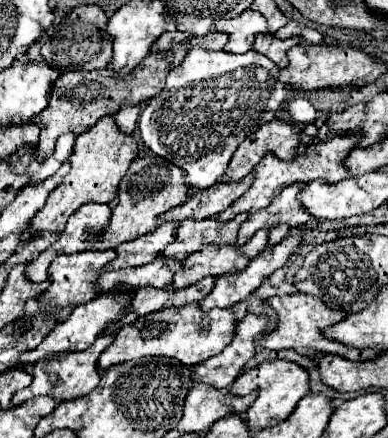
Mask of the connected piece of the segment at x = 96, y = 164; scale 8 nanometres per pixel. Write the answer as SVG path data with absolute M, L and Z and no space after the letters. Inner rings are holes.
M102 117L98 123L86 133L78 135L72 155L68 157L70 171L62 177L62 183L48 195L42 211L34 215L30 227L24 231L24 237L40 235L44 231L62 233L68 217L78 211L86 203L110 203L116 197L118 183L126 175L130 163L138 157L138 147L132 135L124 135L118 131L114 117Z

